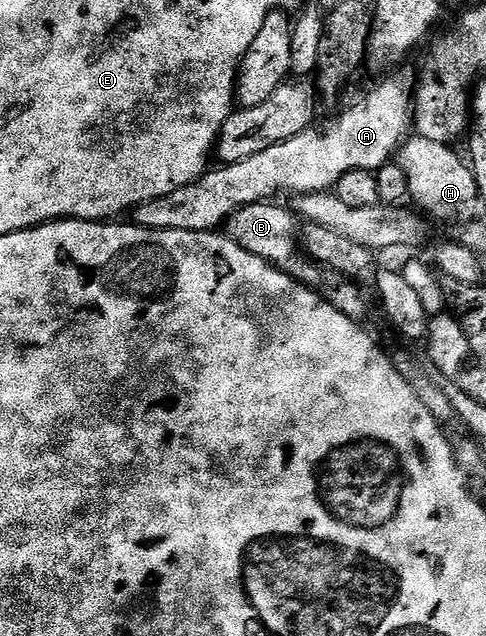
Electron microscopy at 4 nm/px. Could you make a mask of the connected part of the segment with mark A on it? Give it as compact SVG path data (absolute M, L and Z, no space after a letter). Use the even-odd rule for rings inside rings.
M397 69L388 74L391 75L388 79L381 80L379 87L373 88L360 103L353 104L328 131L302 131L297 133L297 137L289 137L289 141L281 145L273 145L245 161L237 161L237 165L219 165L216 166L216 171L215 168L208 169L197 181L169 193L166 197L157 197L157 201L142 203L133 211L135 226L154 231L215 231L222 228L243 207L274 200L278 191L288 191L288 196L291 197L308 195L314 191L331 191L336 181L345 177L345 173L378 171L386 163L392 162L393 156L413 131L413 100L417 75L416 72L403 70Z

